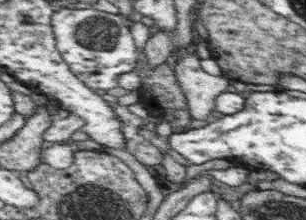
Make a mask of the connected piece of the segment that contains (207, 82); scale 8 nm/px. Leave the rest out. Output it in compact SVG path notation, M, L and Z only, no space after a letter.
M186 48L173 51L179 55L174 72L186 97L189 114L195 120L205 120L216 110L216 97L227 91L229 80L224 74L209 75L200 64L200 58L189 54Z

